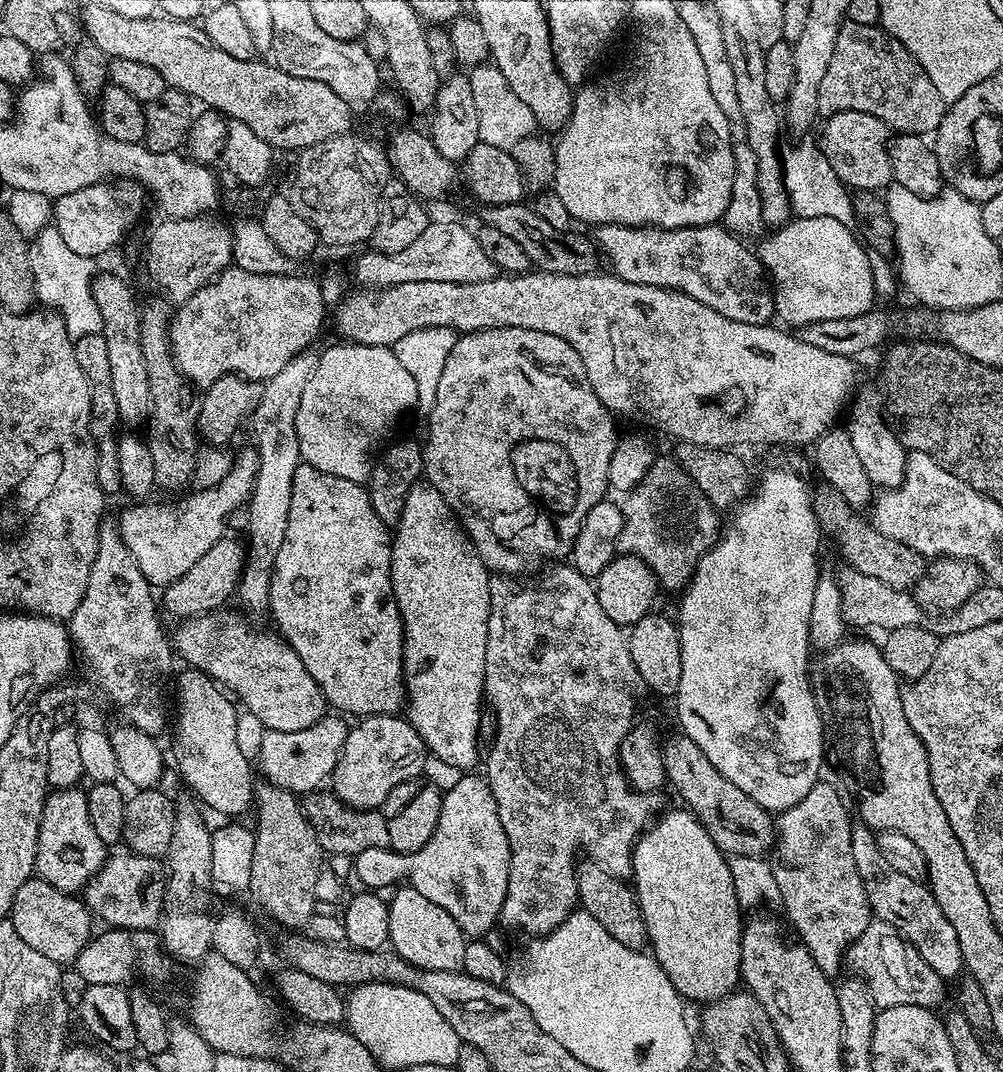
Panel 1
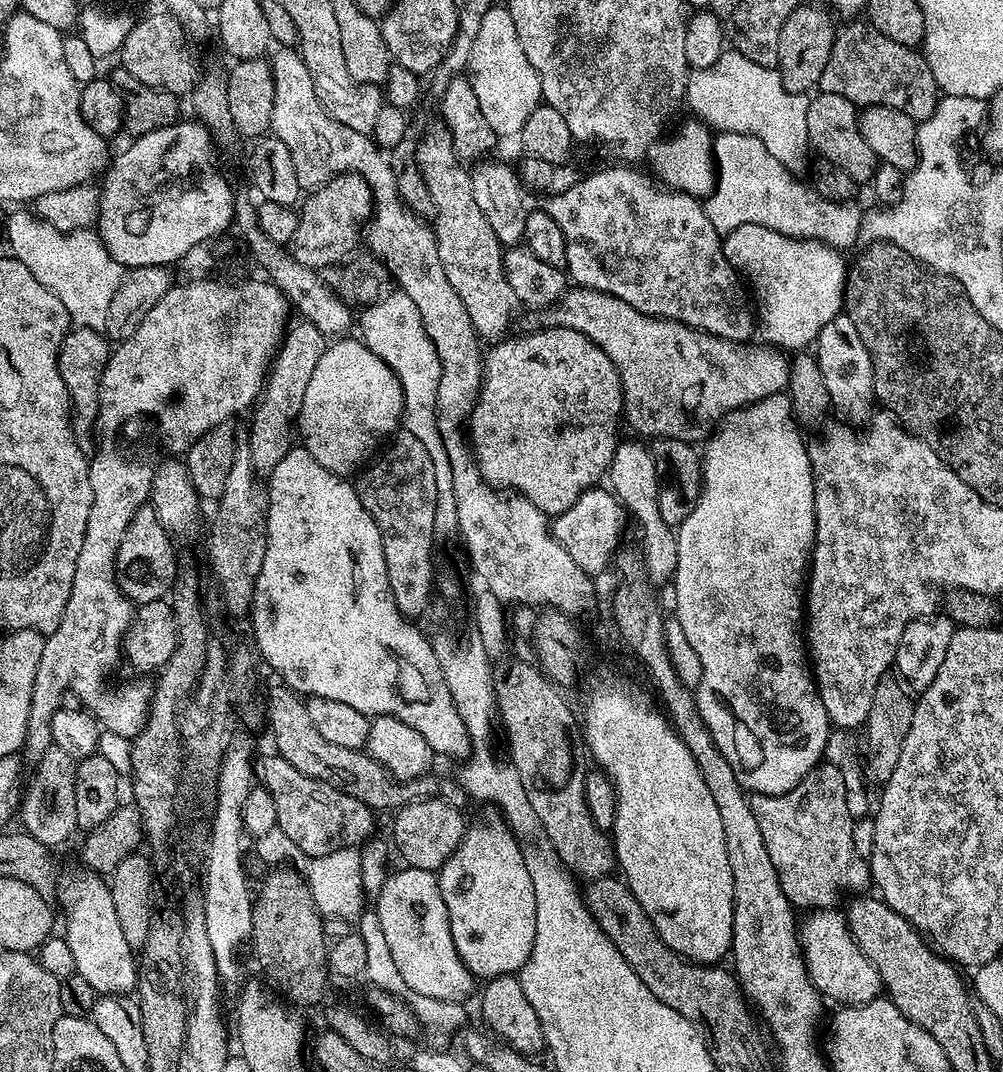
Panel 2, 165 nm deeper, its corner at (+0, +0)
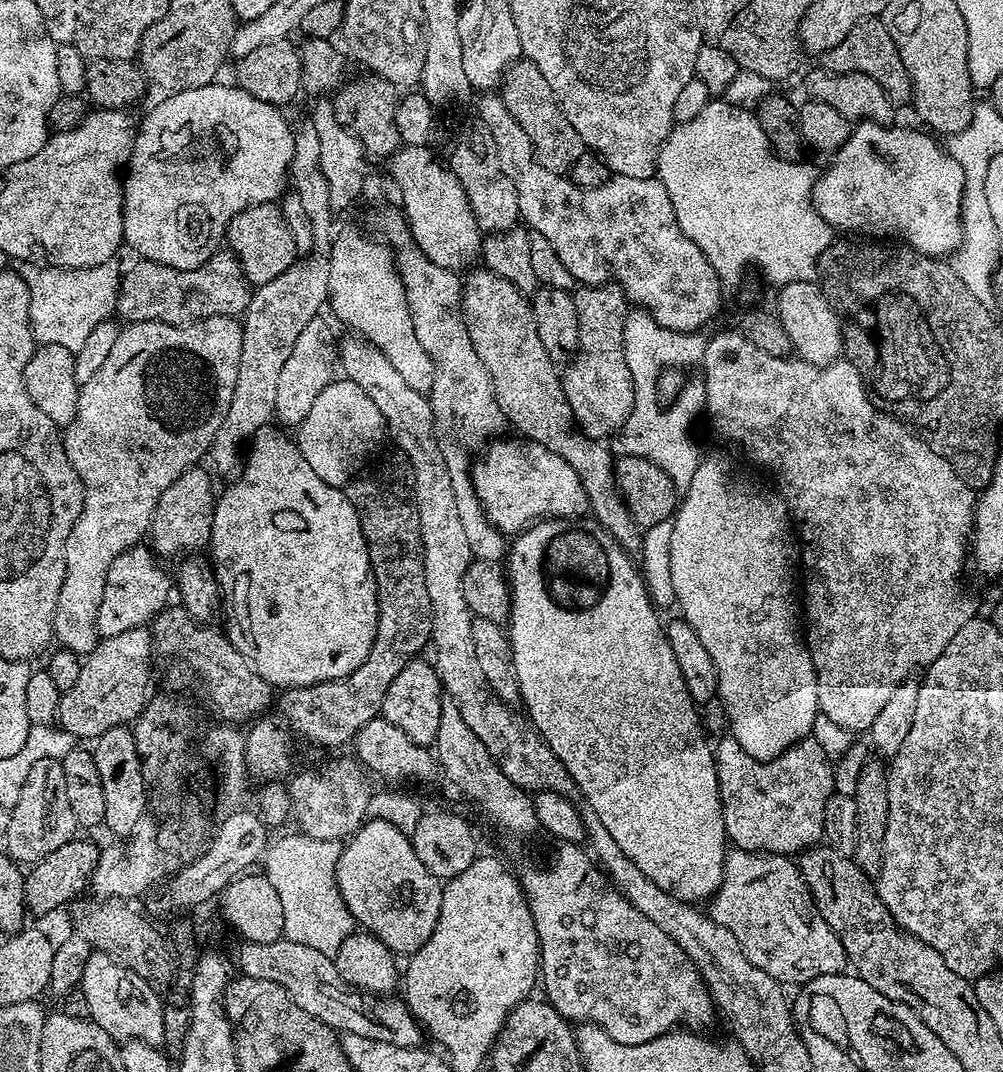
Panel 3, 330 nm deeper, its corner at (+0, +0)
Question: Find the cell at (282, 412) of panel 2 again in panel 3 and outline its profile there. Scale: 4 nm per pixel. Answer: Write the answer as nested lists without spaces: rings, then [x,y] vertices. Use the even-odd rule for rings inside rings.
[[[324,318],[306,322],[302,334],[298,334],[298,342],[294,342],[294,347],[290,350],[290,355],[286,357],[286,362],[282,362],[278,391],[274,397],[276,411],[274,420],[277,425],[292,430],[300,425],[306,418],[306,414],[310,414],[310,406],[314,406],[318,394],[322,394],[322,390],[326,390],[326,386],[334,379],[334,373],[338,368],[337,344],[338,336],[332,333],[331,326],[324,321]]]

